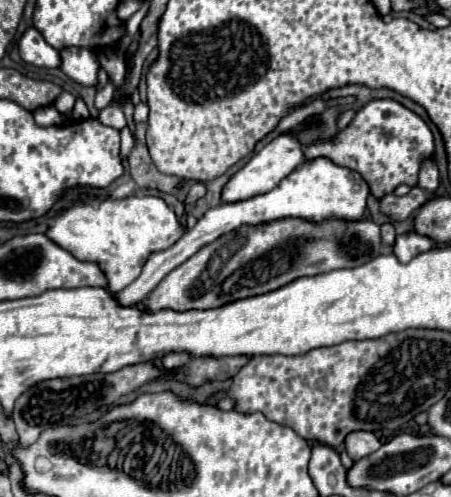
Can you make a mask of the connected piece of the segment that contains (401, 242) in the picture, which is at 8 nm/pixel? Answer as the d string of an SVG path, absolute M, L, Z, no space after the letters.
M416 232L396 236L396 242L394 242L394 254L400 262L410 262L416 254L426 252L430 248L432 248L432 240Z

